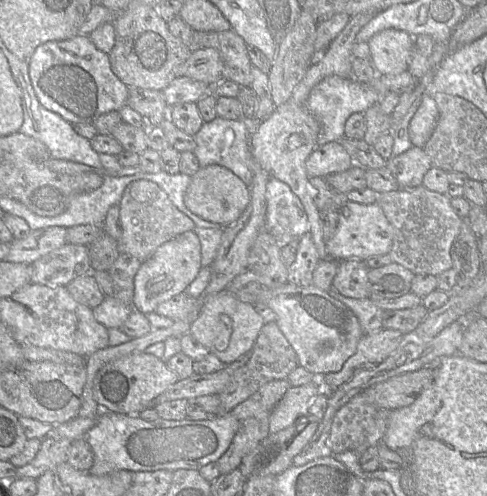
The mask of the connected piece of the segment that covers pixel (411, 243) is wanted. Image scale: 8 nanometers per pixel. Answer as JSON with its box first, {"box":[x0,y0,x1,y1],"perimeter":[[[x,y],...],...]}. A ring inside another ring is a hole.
{"box":[376,186,463,276],"perimeter":[[[424,186],[380,193],[376,203],[382,208],[392,227],[392,262],[415,275],[437,276],[452,268],[451,247],[460,233],[463,219],[452,209],[451,198]]]}

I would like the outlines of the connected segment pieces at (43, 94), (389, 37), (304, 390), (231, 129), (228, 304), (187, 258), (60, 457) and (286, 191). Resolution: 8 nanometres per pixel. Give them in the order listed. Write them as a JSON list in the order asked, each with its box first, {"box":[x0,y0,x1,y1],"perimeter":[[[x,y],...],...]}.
[{"box":[28,36,129,124],"perimeter":[[[89,36],[41,44],[28,60],[28,67],[40,104],[70,124],[93,124],[102,114],[119,111],[127,103],[129,87],[113,73],[108,54],[97,49]]]},{"box":[370,29,414,76],"perimeter":[[[385,29],[370,38],[370,61],[378,76],[396,75],[408,70],[414,37],[405,31]]]},{"box":[269,380,322,434],"perimeter":[[[317,380],[302,386],[290,387],[270,414],[269,432],[272,434],[284,430],[300,416],[308,415],[310,403],[322,389]]]},{"box":[193,116,252,187],"perimeter":[[[217,116],[211,122],[204,122],[194,136],[196,147],[193,153],[198,159],[200,168],[218,164],[231,170],[249,187],[252,182],[252,172],[247,165],[247,159],[252,156],[249,145],[250,134],[251,125],[244,118],[227,120]]]},{"box":[189,289,264,365],"perimeter":[[[224,289],[215,294],[202,296],[202,306],[191,323],[189,334],[228,365],[251,352],[264,324],[254,305],[240,301]]]},{"box":[134,231,201,314],"perimeter":[[[186,231],[165,242],[141,263],[134,277],[134,310],[143,314],[154,312],[162,302],[185,292],[201,268],[201,243],[194,231]]]},{"box":[16,437,72,478],"perimeter":[[[44,437],[35,458],[23,467],[17,468],[16,478],[39,478],[55,466],[67,462],[72,441]]]},{"box":[264,178,310,245],"perimeter":[[[270,178],[266,186],[267,210],[264,229],[281,245],[286,240],[300,238],[310,232],[304,206],[288,184]]]}]

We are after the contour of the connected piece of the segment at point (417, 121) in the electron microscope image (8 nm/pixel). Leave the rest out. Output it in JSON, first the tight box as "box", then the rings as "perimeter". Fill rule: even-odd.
{"box":[408,94,439,148],"perimeter":[[[423,94],[408,128],[413,146],[424,148],[436,127],[438,118],[439,111],[436,102],[429,94]]]}

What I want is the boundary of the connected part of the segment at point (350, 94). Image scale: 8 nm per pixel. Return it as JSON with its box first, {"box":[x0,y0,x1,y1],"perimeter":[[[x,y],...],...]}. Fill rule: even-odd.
{"box":[306,76,383,146],"perimeter":[[[330,76],[318,83],[310,92],[306,102],[309,112],[320,124],[317,145],[322,146],[331,141],[341,141],[345,137],[345,122],[354,113],[362,113],[377,105],[383,94],[375,88],[361,84],[353,78]]]}

